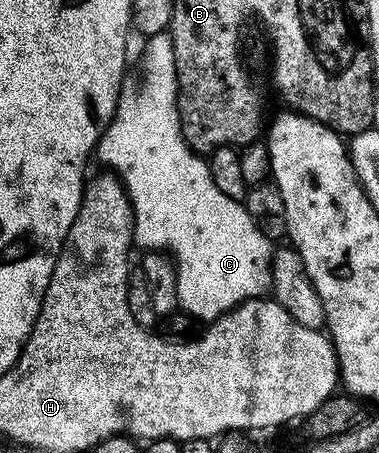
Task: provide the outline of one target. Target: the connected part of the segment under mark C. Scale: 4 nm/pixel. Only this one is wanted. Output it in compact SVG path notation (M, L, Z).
M167 33L154 34L147 39L148 42L144 46L144 63L141 64L140 82L141 86L137 88L133 94L125 93L121 97L117 108L116 117L104 129L104 135L100 138L99 144L96 146L94 154L98 159L101 158L105 162L107 169L115 173L116 177L124 183L124 188L128 192L128 199L132 201L132 237L135 245L141 246L141 251L167 251L176 269L177 278L177 300L179 309L185 310L192 318L201 318L201 323L207 324L216 318L220 318L226 311L232 310L240 305L241 302L250 300L251 298L265 297L272 288L272 255L274 246L270 239L265 236L261 230L254 224L254 220L246 212L243 202L236 202L230 196L226 196L218 188L218 184L214 184L214 180L210 176L210 168L207 161L197 151L188 147L188 142L184 138L183 132L180 130L180 113L178 112L178 104L176 103L176 69L174 68L174 52L172 51L172 39Z

